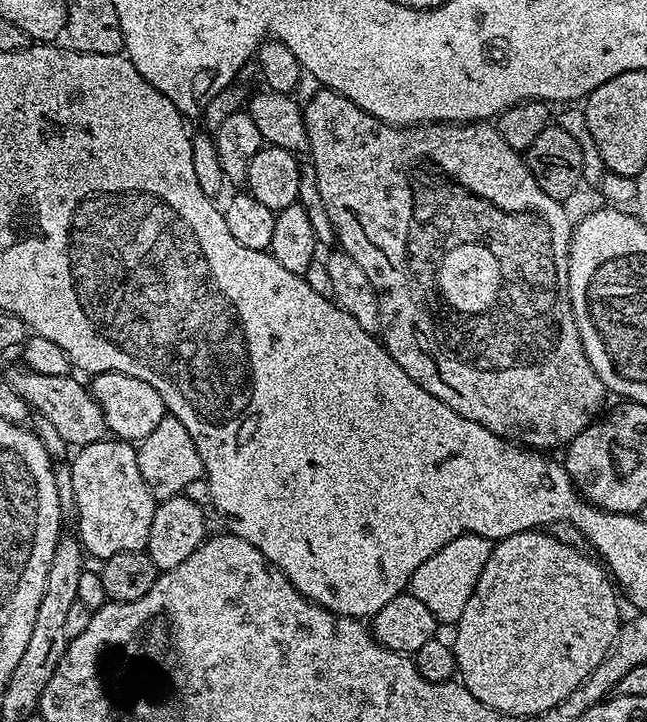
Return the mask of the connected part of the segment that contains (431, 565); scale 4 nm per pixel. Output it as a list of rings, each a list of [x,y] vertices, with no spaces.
[[[466,534],[454,538],[454,542],[446,542],[438,554],[426,558],[426,562],[414,570],[410,595],[425,603],[441,625],[455,625],[462,618],[462,610],[466,610],[466,602],[470,602],[470,594],[474,594],[474,586],[478,586],[478,578],[490,558],[492,546],[493,541],[478,534]]]

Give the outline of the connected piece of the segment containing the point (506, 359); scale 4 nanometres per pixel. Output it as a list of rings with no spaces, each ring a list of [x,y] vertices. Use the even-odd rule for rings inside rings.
[[[321,87],[316,91],[320,92],[314,93],[302,104],[306,136],[310,138],[310,167],[316,172],[318,194],[322,194],[322,206],[326,206],[326,214],[330,214],[339,247],[350,254],[358,266],[362,266],[366,278],[370,278],[379,293],[379,335],[388,356],[394,358],[394,362],[398,362],[398,366],[402,366],[402,370],[406,370],[406,374],[410,374],[410,378],[414,378],[422,390],[434,394],[438,402],[446,402],[450,410],[462,418],[478,422],[478,426],[486,426],[486,430],[498,434],[503,440],[537,450],[563,449],[571,440],[578,438],[582,430],[596,423],[605,411],[606,397],[602,378],[594,374],[594,366],[590,366],[590,358],[586,358],[586,350],[582,350],[578,322],[574,322],[568,289],[568,259],[574,220],[568,217],[564,209],[567,207],[561,201],[550,198],[550,194],[546,194],[546,190],[534,182],[534,174],[530,174],[527,159],[515,152],[491,123],[429,122],[415,126],[387,124],[330,88]]]

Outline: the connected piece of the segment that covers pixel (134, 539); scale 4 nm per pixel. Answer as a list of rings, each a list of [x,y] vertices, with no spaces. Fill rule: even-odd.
[[[105,438],[87,444],[75,455],[71,457],[72,496],[80,519],[78,539],[85,553],[103,562],[114,554],[145,551],[157,501],[138,470],[136,448],[126,440]]]

